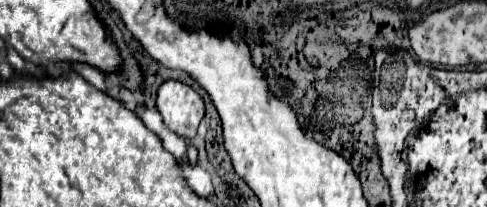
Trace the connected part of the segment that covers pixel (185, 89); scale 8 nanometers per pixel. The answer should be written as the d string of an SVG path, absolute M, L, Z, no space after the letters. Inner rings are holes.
M166 80L158 88L158 110L172 132L190 140L204 118L204 100L188 84Z

